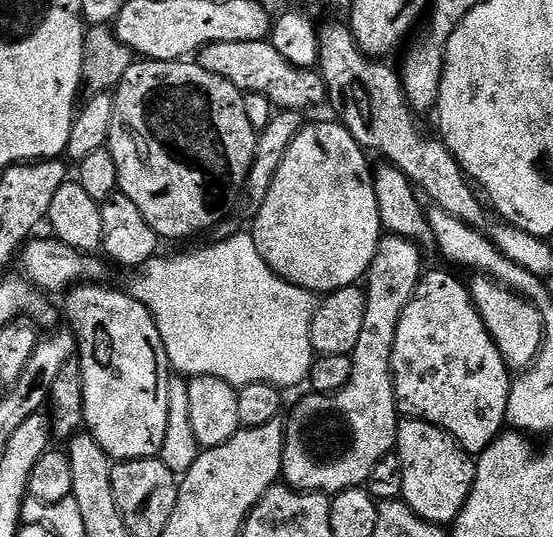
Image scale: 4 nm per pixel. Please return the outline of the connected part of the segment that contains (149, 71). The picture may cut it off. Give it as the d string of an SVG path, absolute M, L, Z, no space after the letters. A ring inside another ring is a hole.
M147 59L145 61L136 61L124 73L116 90L113 92L114 112L108 140L108 150L112 153L112 161L116 161L116 173L118 174L118 191L129 197L136 204L136 209L144 213L144 221L152 225L159 240L166 239L190 239L193 235L198 235L201 231L206 233L213 232L214 228L222 222L226 211L234 202L239 202L243 194L246 178L250 176L252 161L256 153L259 132L254 130L252 121L248 121L248 113L244 113L243 92L236 89L224 77L216 77L216 73L208 73L208 69L198 66L194 61L175 61L165 63L159 59Z

